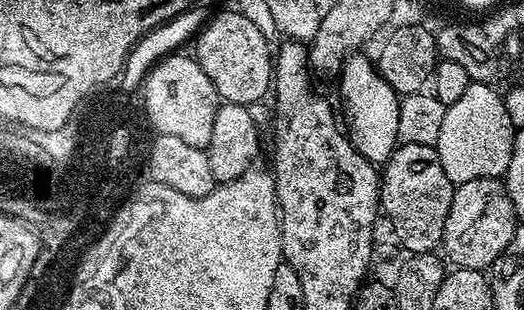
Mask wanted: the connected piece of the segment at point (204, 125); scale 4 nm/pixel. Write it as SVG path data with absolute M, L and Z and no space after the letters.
M190 55L178 56L163 57L146 74L146 117L154 124L155 134L176 135L176 139L184 139L184 143L192 143L192 147L205 149L212 139L212 119L216 119L220 98L216 87L212 87L212 79L204 75L204 67L200 67L198 61Z

